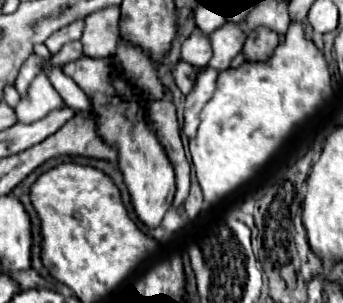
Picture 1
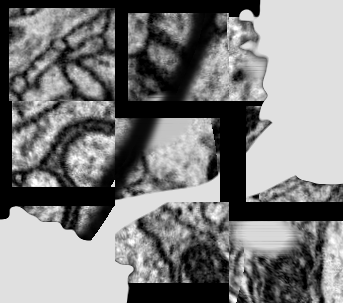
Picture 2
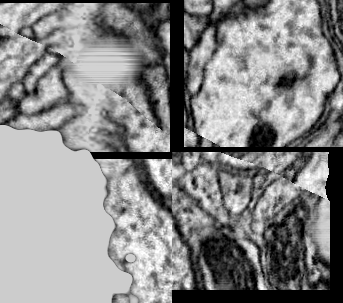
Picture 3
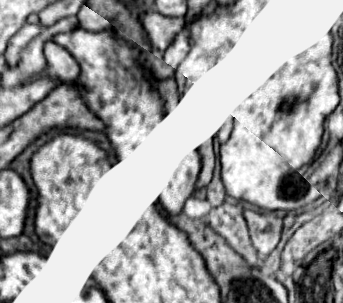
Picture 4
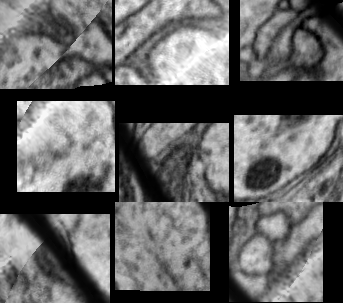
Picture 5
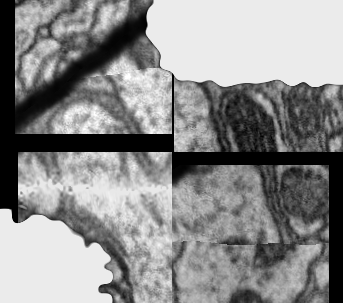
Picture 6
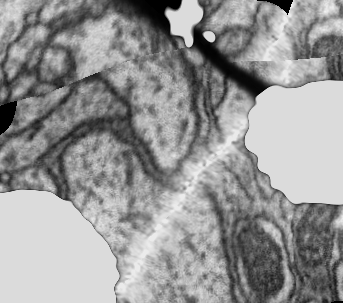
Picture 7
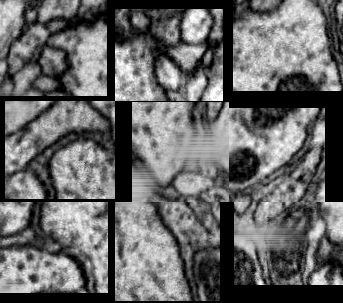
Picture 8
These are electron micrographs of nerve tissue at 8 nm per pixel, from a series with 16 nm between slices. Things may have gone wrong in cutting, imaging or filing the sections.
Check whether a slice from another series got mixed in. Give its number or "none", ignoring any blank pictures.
none

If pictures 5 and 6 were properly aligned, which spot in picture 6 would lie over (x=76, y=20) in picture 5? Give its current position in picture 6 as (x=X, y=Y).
(x=97, y=213)

